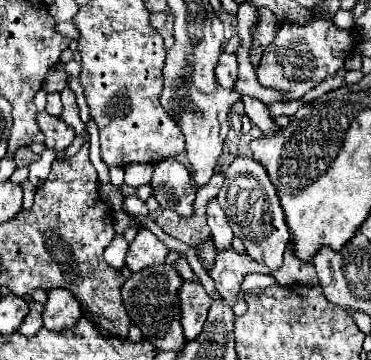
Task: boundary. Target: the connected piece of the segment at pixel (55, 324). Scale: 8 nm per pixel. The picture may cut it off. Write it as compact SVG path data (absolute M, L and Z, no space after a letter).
M53 288L49 290L49 302L45 302L45 310L43 310L43 324L47 330L67 330L77 326L79 318L83 316L81 304L77 302L77 298L73 298L73 294L69 294L69 290L63 288Z

